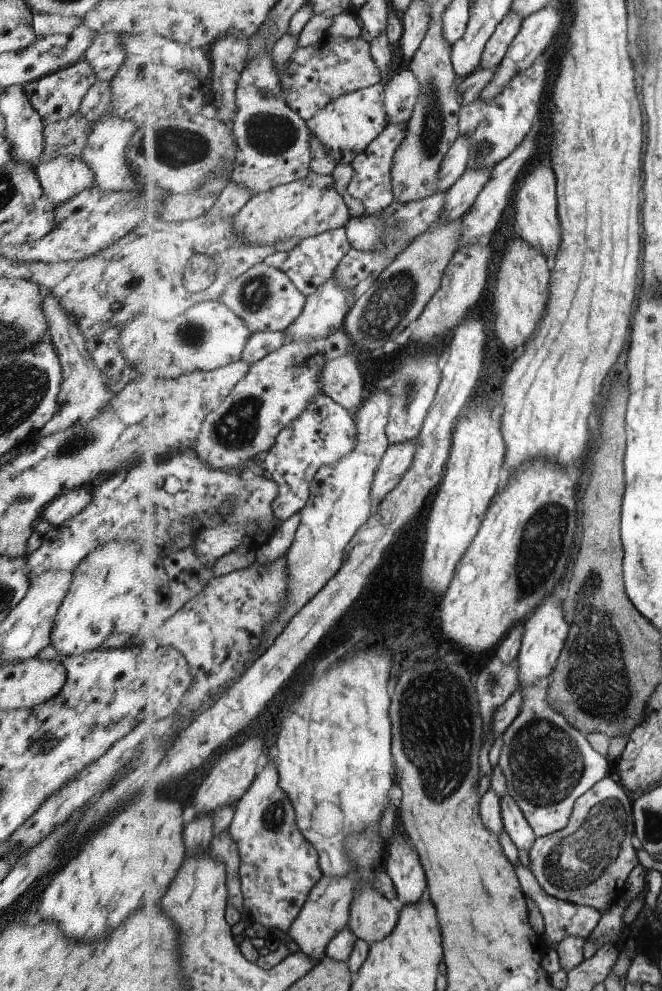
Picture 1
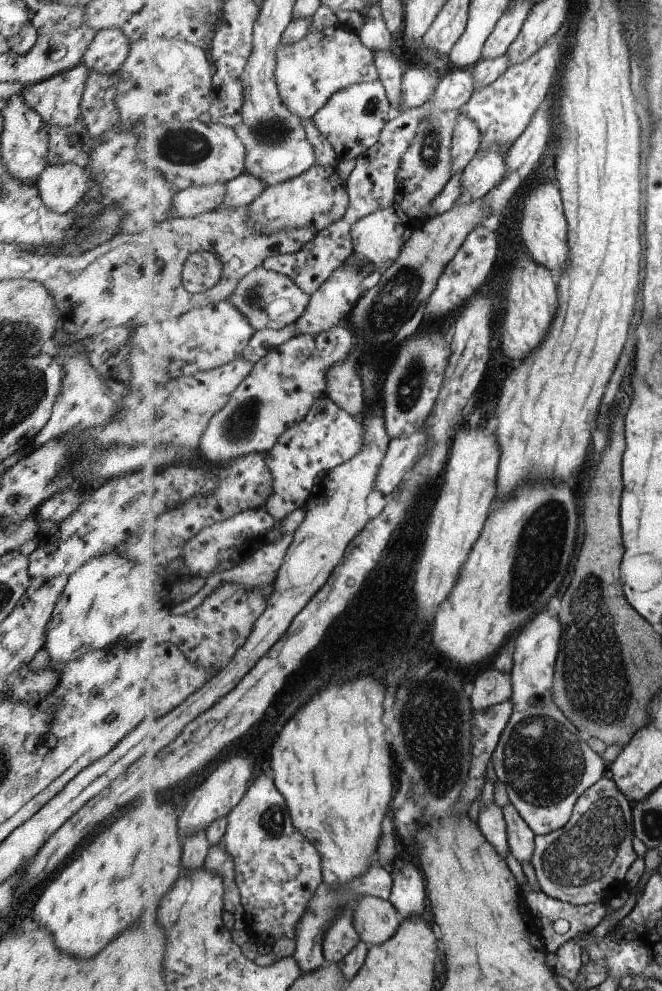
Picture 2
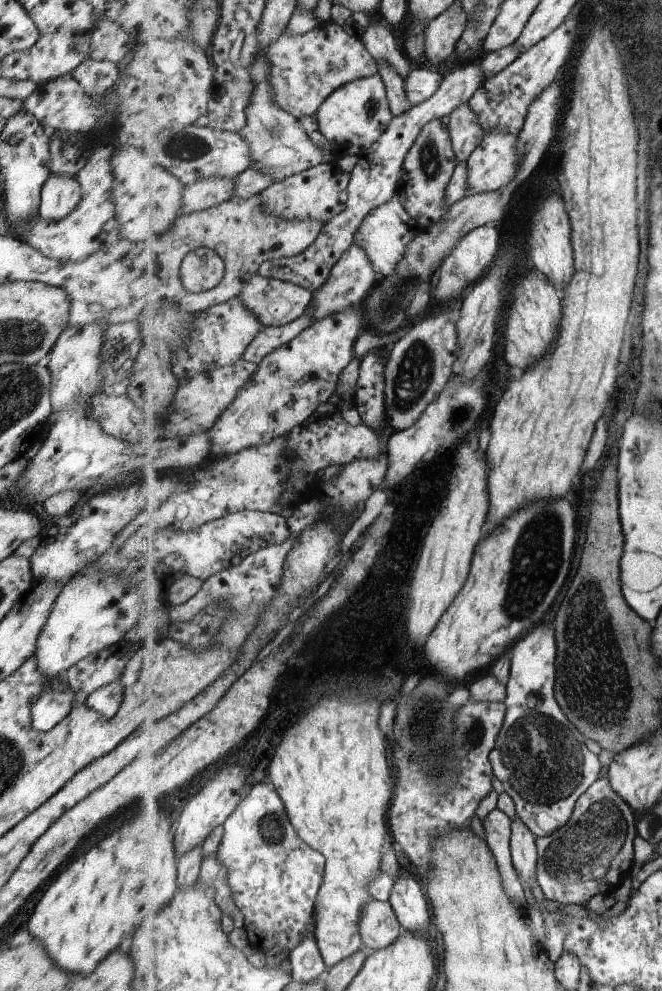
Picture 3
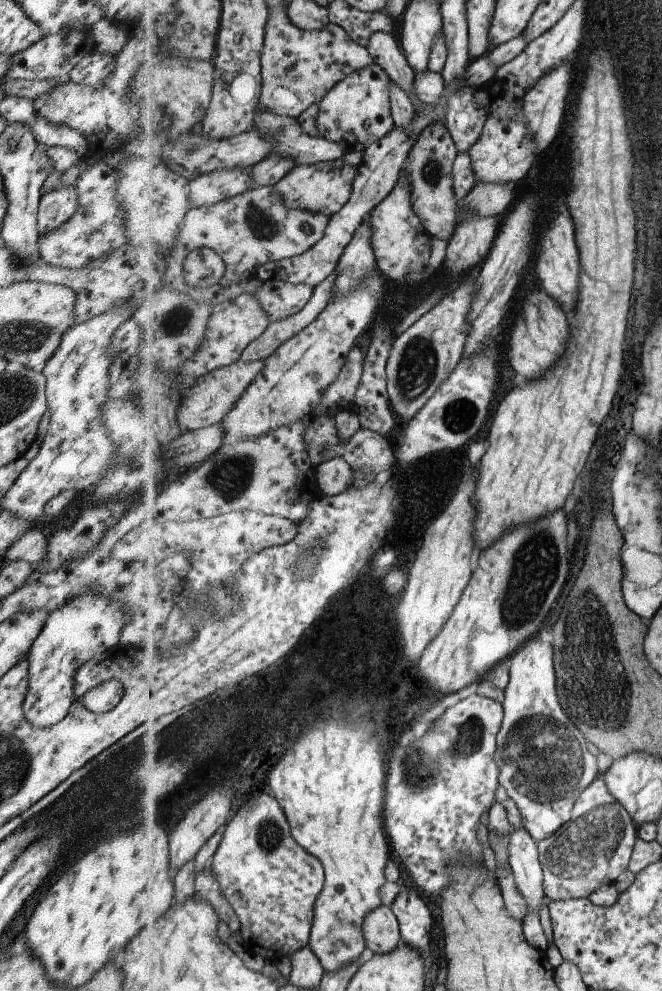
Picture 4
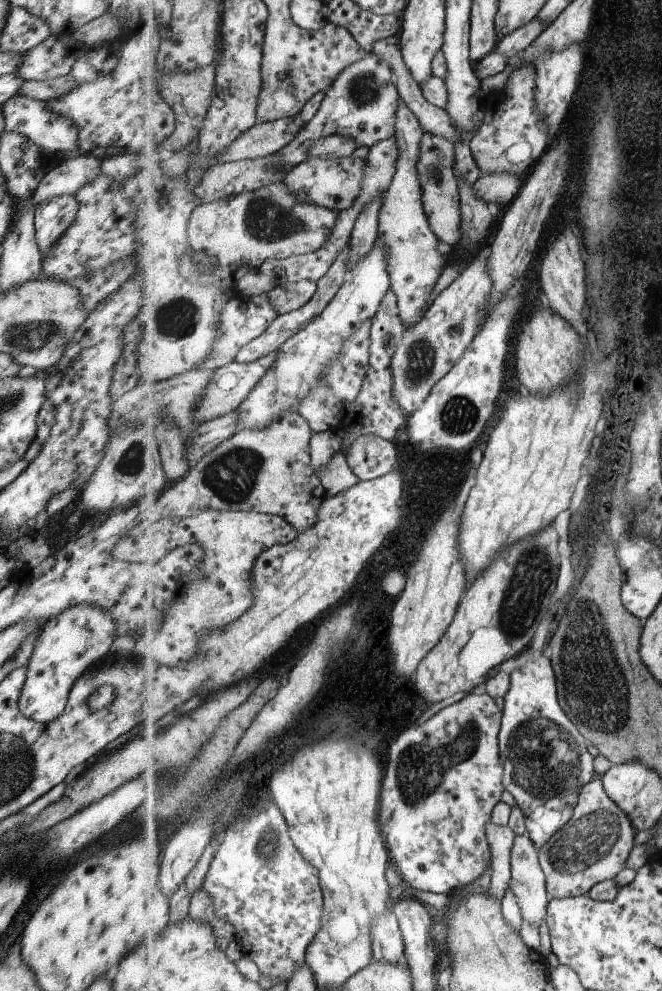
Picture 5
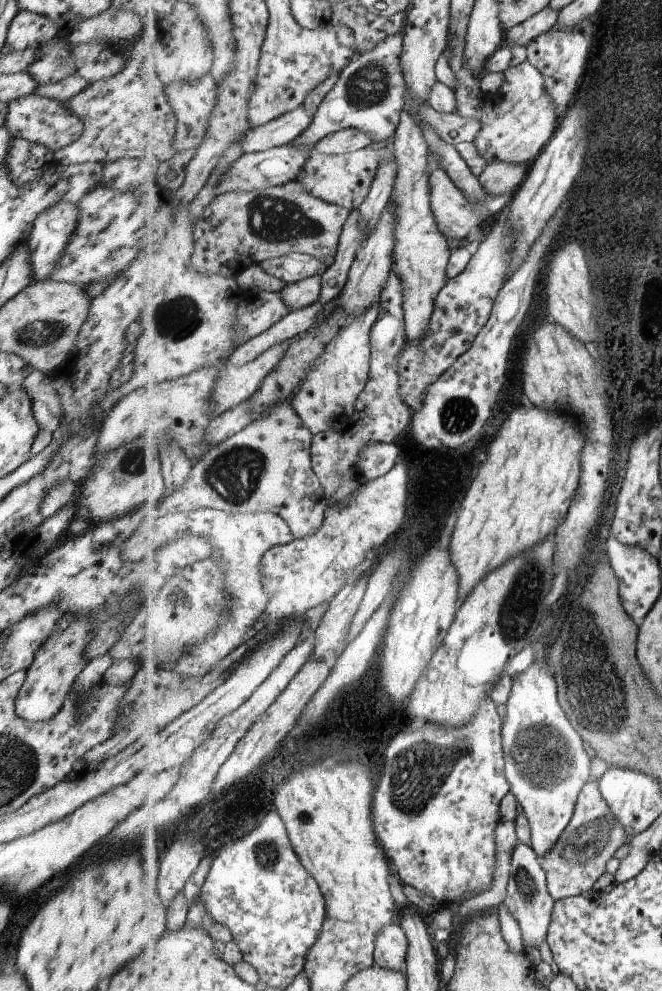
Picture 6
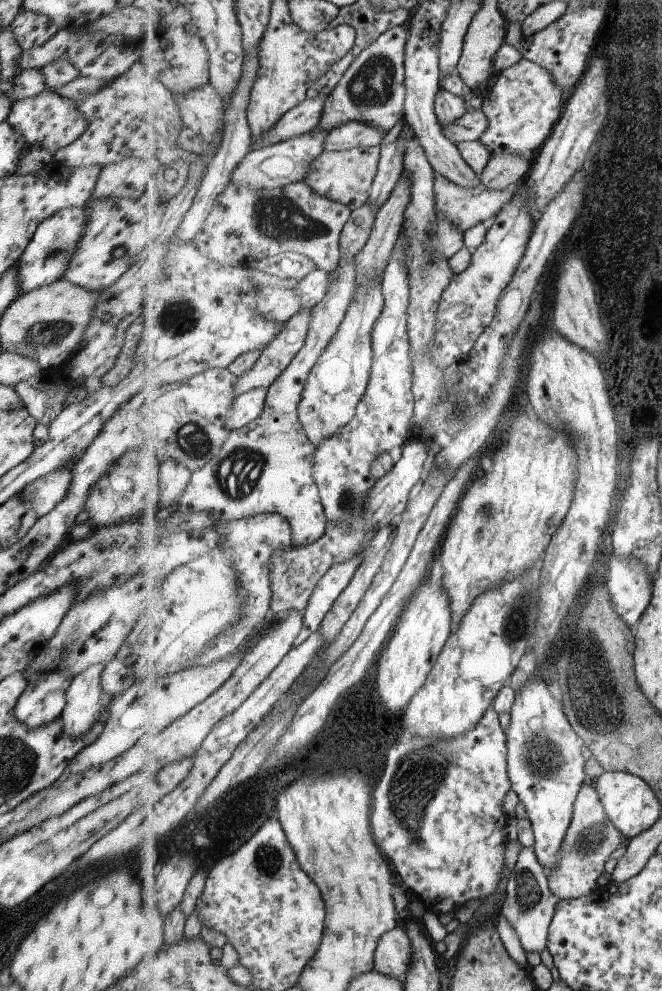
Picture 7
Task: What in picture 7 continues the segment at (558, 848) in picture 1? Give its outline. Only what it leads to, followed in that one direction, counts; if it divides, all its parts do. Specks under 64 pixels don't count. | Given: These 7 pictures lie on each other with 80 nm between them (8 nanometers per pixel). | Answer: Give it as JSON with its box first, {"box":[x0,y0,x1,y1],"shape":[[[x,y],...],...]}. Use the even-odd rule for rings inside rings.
{"box":[548,785,626,899],"shape":[[[585,785],[576,800],[574,817],[568,834],[565,835],[560,859],[548,872],[550,888],[561,899],[576,899],[587,896],[597,887],[597,880],[605,872],[609,856],[626,844],[624,834],[613,824],[601,802],[600,793],[593,786]]]}

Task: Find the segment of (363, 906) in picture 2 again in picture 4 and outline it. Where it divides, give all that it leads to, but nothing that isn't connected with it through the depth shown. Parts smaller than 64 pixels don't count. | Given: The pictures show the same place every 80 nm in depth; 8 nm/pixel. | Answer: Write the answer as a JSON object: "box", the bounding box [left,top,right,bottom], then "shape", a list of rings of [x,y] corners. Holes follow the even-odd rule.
{"box":[364,905,403,955],"shape":[[[389,905],[372,910],[364,922],[364,935],[374,955],[393,952],[403,944],[400,920]]]}

